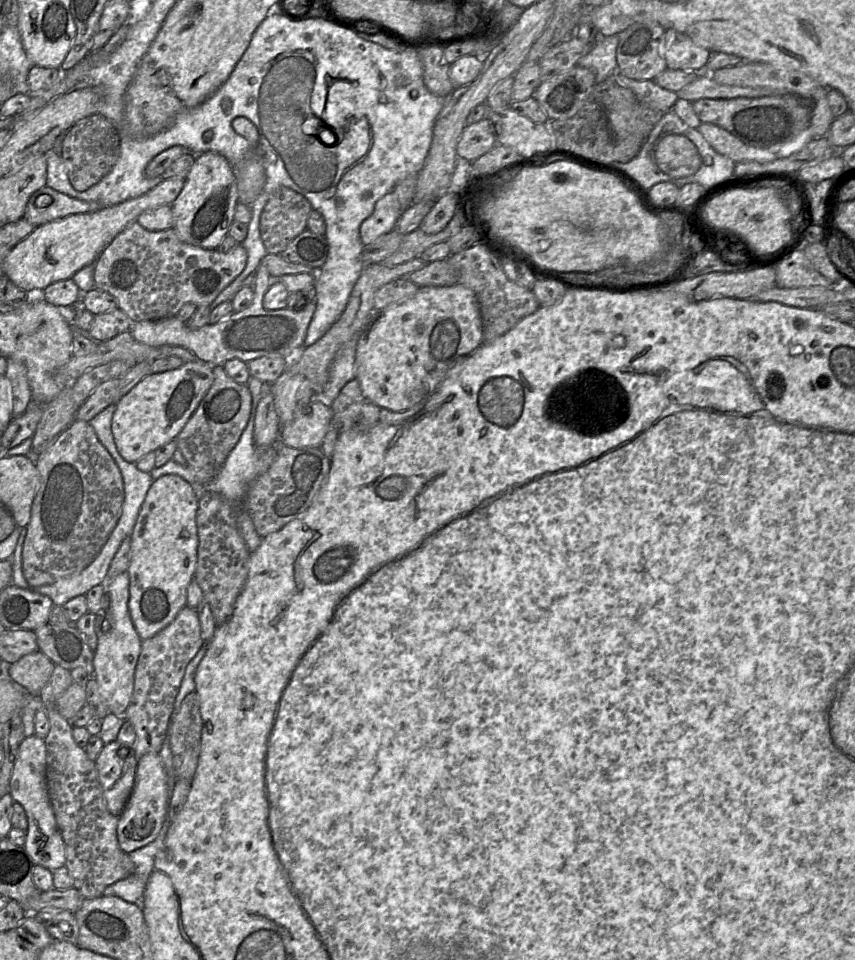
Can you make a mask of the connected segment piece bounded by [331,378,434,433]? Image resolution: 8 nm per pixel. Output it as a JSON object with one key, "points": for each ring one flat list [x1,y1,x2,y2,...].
{"points":[[349,381,331,404,333,426,339,433,367,432,377,425,397,425,417,414,434,395,426,395,409,410,393,412,380,408,365,398,360,383]]}

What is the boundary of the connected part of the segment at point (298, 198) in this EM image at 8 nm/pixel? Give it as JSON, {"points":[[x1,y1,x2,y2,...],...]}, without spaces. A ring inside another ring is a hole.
{"points":[[279,187,263,208,260,216,260,234,269,254,280,254,287,245,307,229,307,220,312,206,308,199,291,188]]}

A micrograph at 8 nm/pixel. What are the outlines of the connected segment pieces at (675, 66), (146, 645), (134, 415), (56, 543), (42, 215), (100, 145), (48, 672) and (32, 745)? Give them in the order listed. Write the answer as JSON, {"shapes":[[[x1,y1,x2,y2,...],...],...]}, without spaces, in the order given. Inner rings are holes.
{"shapes":[[[667,29,663,37,663,54,667,69,703,72,712,53,696,45,687,35]],[[185,605,166,627,142,641,134,674,131,702,123,715,136,732,134,753,137,760,149,752,160,753,163,741,168,735,171,716,174,712,174,701,186,667,205,643,201,635,197,610,188,605]],[[194,360,185,362,180,368,145,376,134,388,123,396,116,404,112,417,112,433,118,452,128,462,136,463,147,453,155,451,171,440,176,441,177,435,184,428,200,401,213,382,212,366]],[[74,420,36,459,39,486,22,546,22,572,33,587,79,574,115,529,124,502,123,478,87,421]],[[45,185,31,195,23,218,37,227,72,214,87,213,100,208,102,207,95,202,70,197]],[[93,114,74,124,60,141,60,155,73,187,84,191,105,177,118,160,120,143,117,127,102,114]],[[40,651,27,654,12,664,6,664,5,676,21,686,30,697,39,697,51,677,55,664]],[[37,735,25,737,19,746,9,793,25,810,28,828,24,847,34,864,51,871,65,866,65,843,56,823,46,782,46,745]]]}

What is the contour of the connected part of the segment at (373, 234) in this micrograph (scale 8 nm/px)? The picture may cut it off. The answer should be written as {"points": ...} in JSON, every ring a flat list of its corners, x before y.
{"points":[[390,192,380,198,373,213,360,226,360,238,363,245,369,245,381,235,392,231,402,215,398,197]]}

